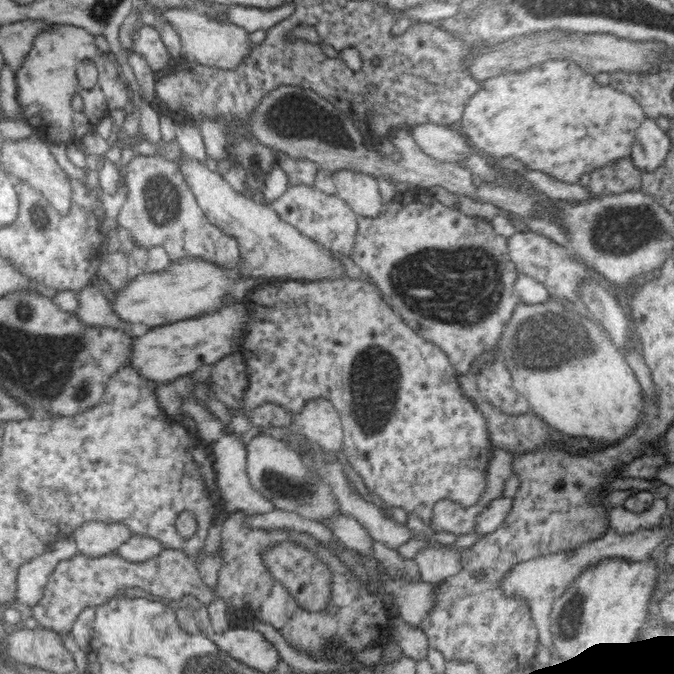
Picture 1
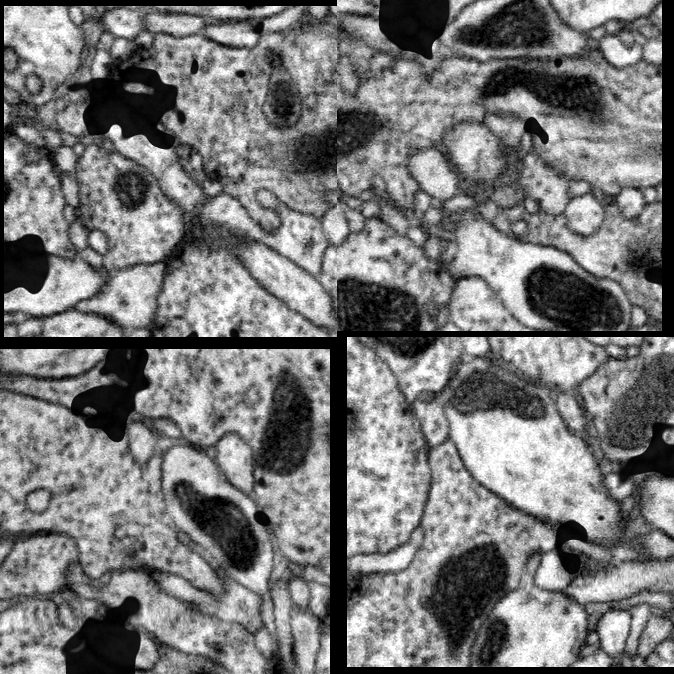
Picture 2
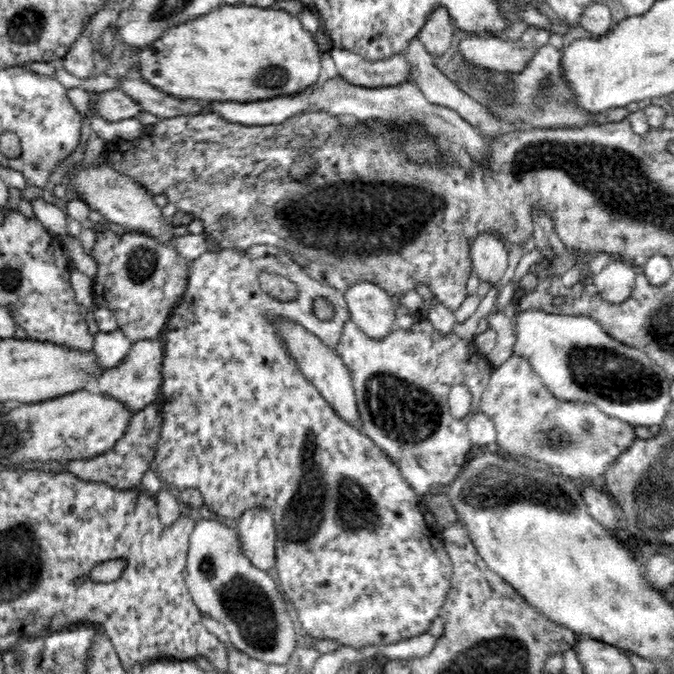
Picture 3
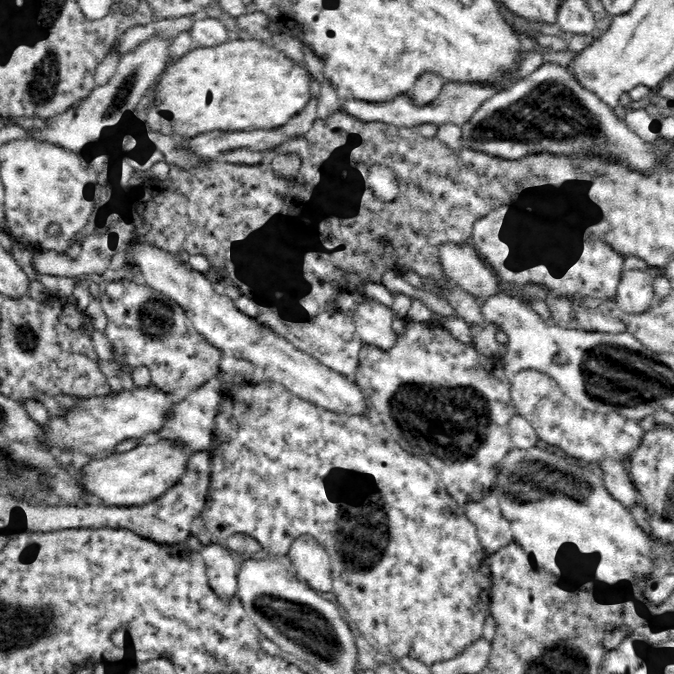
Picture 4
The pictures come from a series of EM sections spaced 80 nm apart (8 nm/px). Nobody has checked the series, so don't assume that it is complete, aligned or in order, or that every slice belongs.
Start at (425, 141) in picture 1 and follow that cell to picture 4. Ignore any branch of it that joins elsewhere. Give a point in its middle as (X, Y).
(462, 264)

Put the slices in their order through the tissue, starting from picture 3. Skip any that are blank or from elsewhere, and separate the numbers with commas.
3, 2, 4, 1

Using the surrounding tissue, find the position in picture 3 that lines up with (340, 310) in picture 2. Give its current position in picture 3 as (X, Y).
(370, 398)

